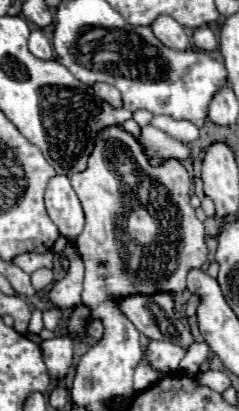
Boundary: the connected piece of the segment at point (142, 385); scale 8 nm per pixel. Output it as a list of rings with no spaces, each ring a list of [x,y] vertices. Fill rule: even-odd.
[[[142,358],[134,372],[133,383],[135,392],[139,393],[142,392],[142,390],[146,390],[148,386],[156,384],[156,382],[158,382],[160,378],[164,378],[164,376],[166,376],[166,372],[160,372],[160,370],[152,368],[152,366],[148,364],[148,360]]]

